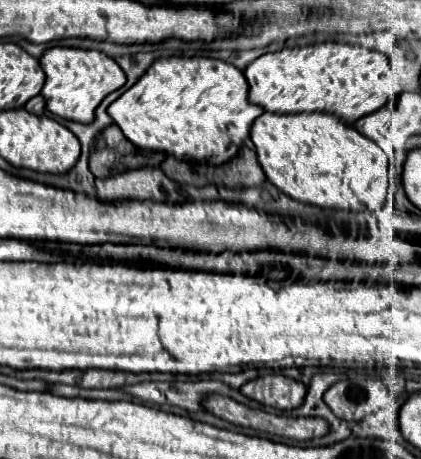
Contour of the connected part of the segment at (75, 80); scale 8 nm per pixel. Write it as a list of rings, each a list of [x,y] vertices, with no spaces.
[[[51,47],[39,59],[45,71],[45,85],[41,95],[47,101],[47,109],[63,119],[91,123],[95,119],[97,105],[115,89],[125,85],[123,69],[101,51],[87,51],[75,47]]]

